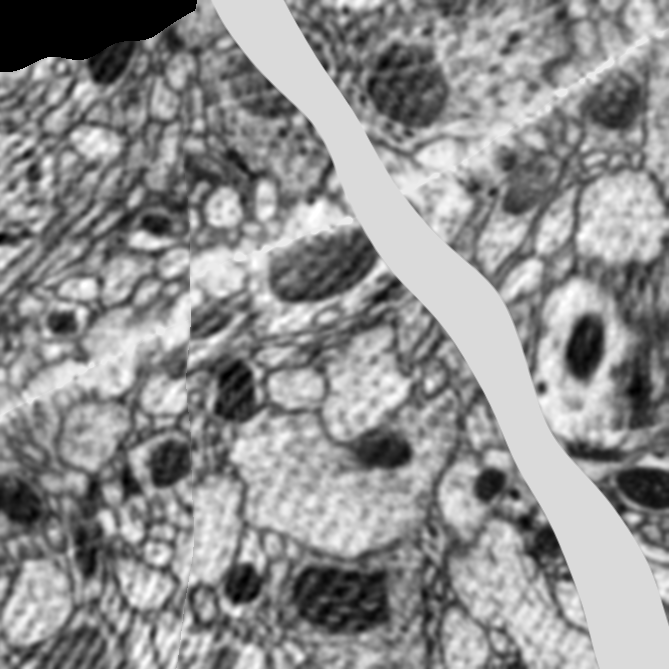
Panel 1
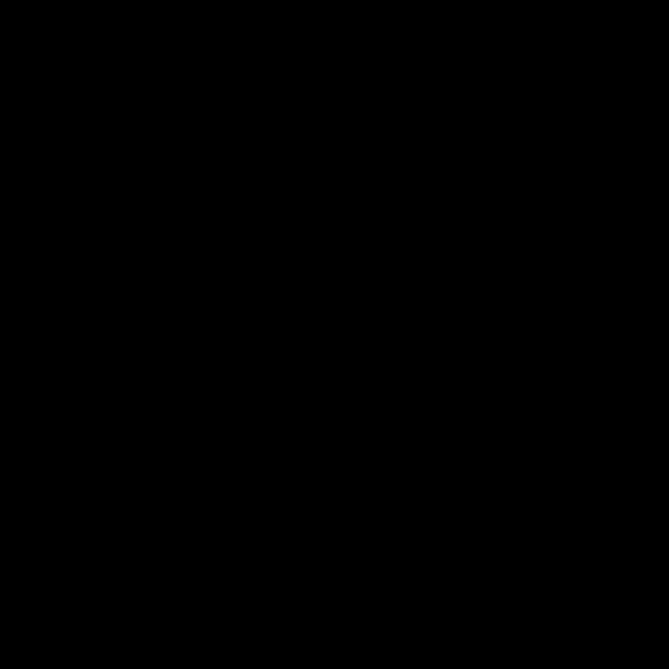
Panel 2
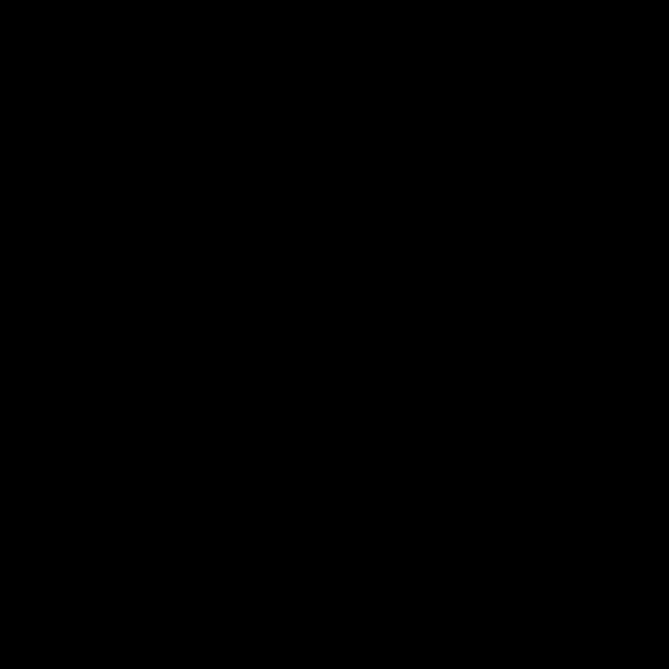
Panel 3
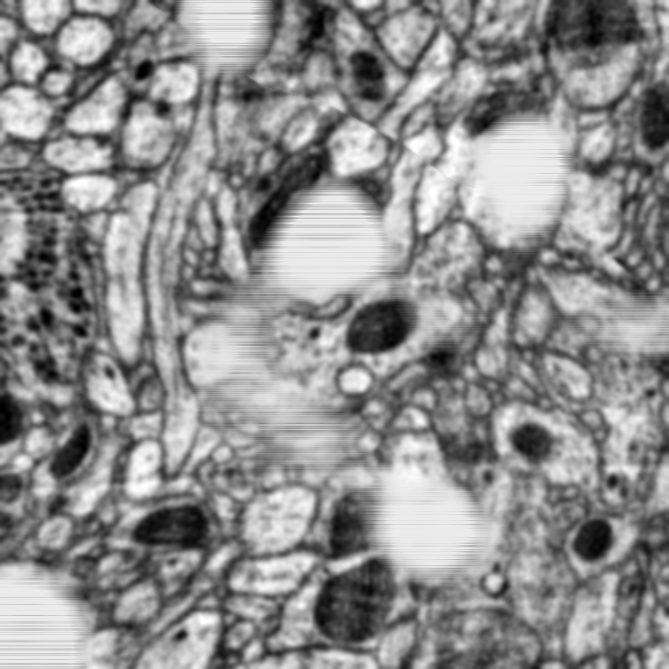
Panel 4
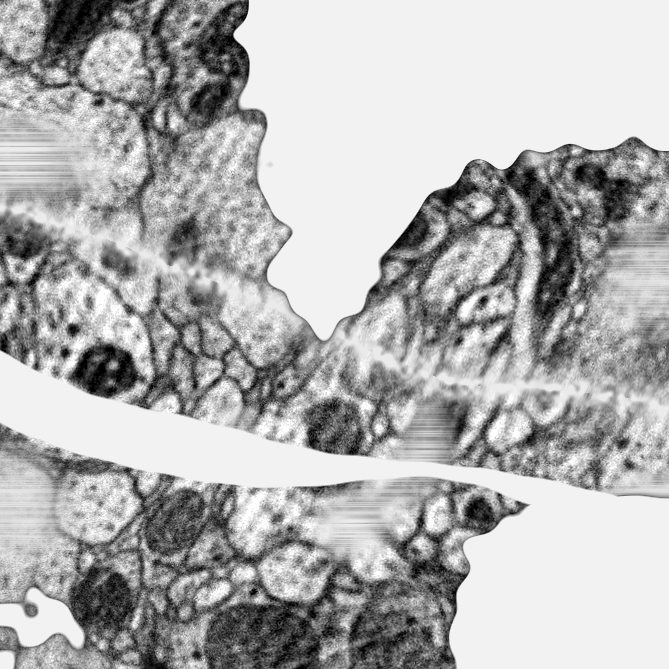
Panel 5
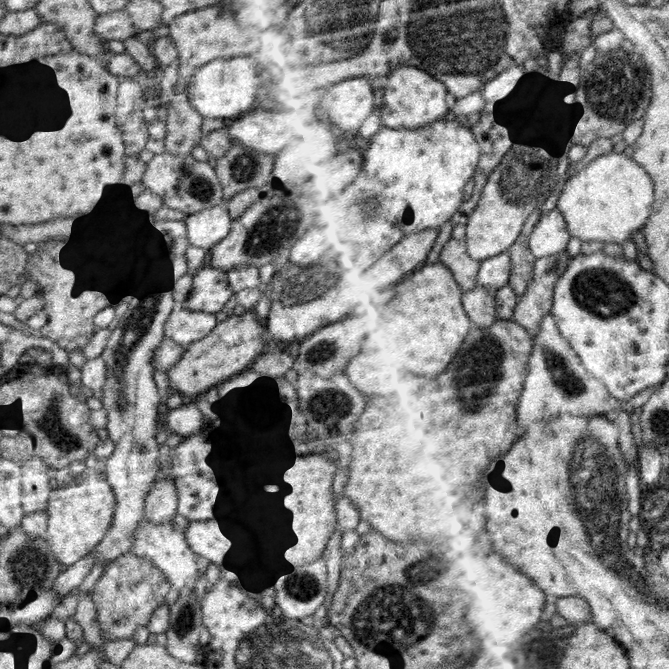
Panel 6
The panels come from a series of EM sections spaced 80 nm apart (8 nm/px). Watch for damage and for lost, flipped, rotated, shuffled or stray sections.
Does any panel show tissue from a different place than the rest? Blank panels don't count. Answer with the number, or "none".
4

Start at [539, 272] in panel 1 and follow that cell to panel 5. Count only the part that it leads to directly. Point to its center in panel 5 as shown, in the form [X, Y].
[206, 369]

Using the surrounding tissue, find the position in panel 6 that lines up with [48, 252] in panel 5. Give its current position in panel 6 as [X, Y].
[643, 405]

